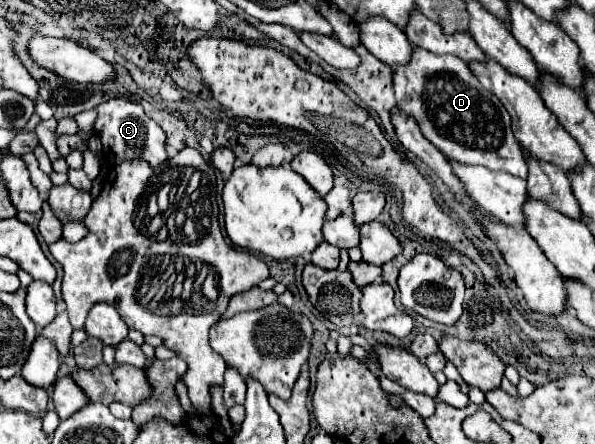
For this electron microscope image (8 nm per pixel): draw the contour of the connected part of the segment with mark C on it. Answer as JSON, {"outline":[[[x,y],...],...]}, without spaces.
{"outline":[[[110,98],[106,102],[100,102],[96,106],[96,112],[98,112],[98,116],[94,122],[94,130],[102,140],[102,146],[104,146],[102,152],[104,152],[106,160],[112,162],[112,158],[116,158],[118,162],[124,162],[124,160],[132,160],[132,158],[142,158],[150,166],[158,166],[168,158],[166,150],[164,150],[164,144],[166,144],[164,130],[150,116],[146,116],[146,112],[140,104],[130,102],[126,98]]]}

